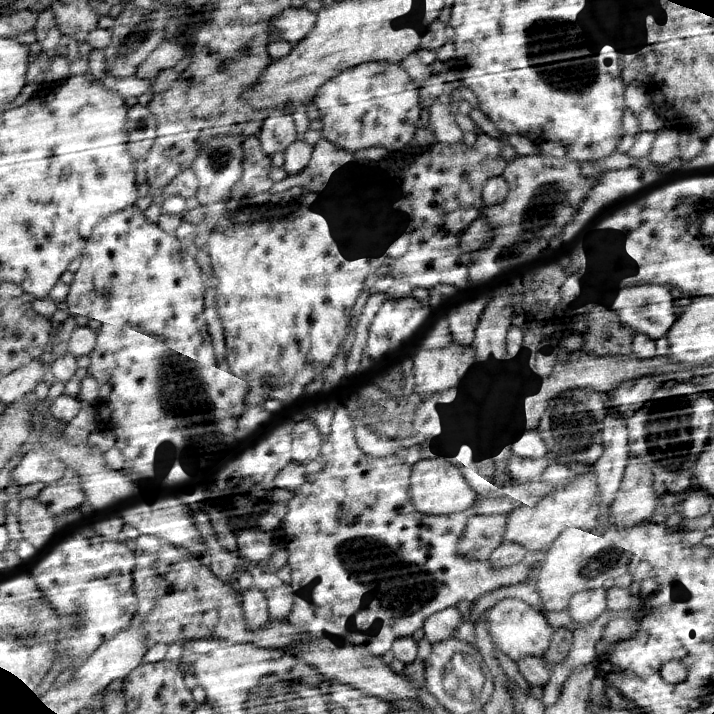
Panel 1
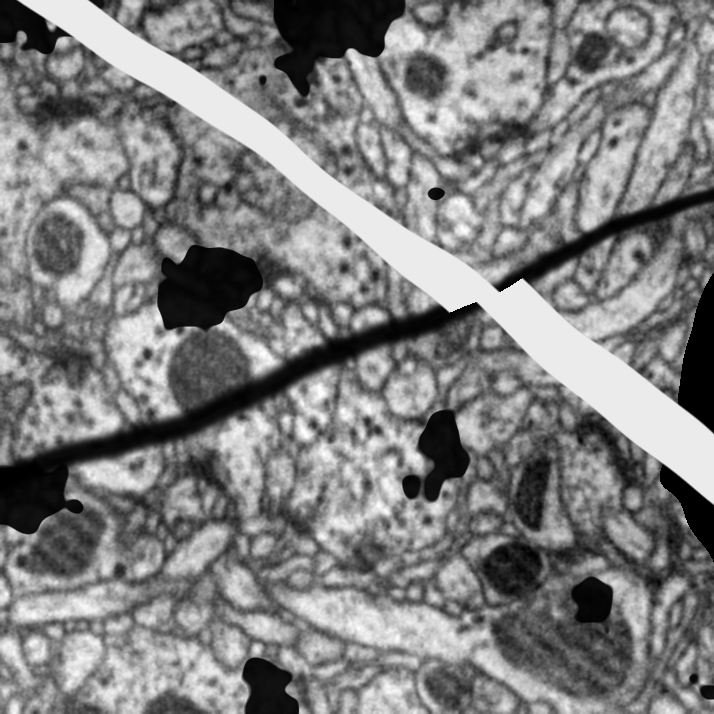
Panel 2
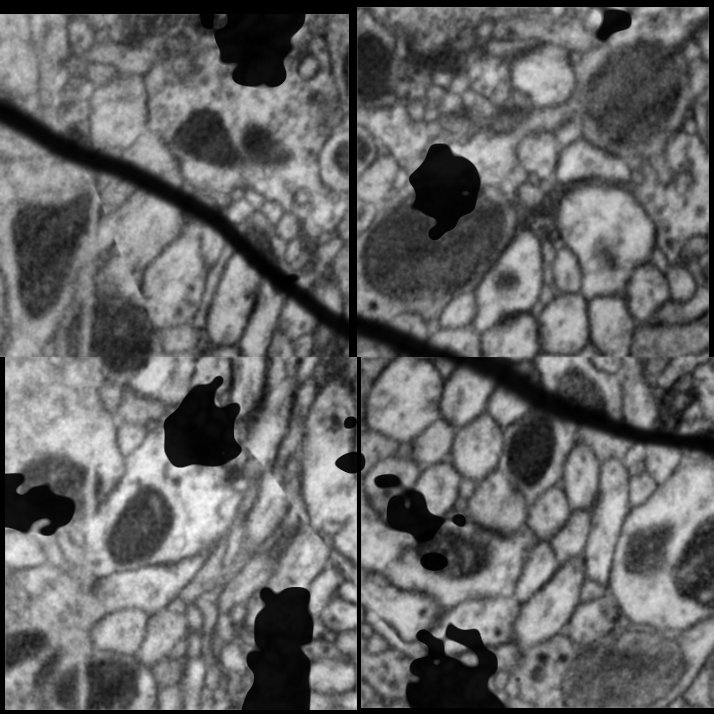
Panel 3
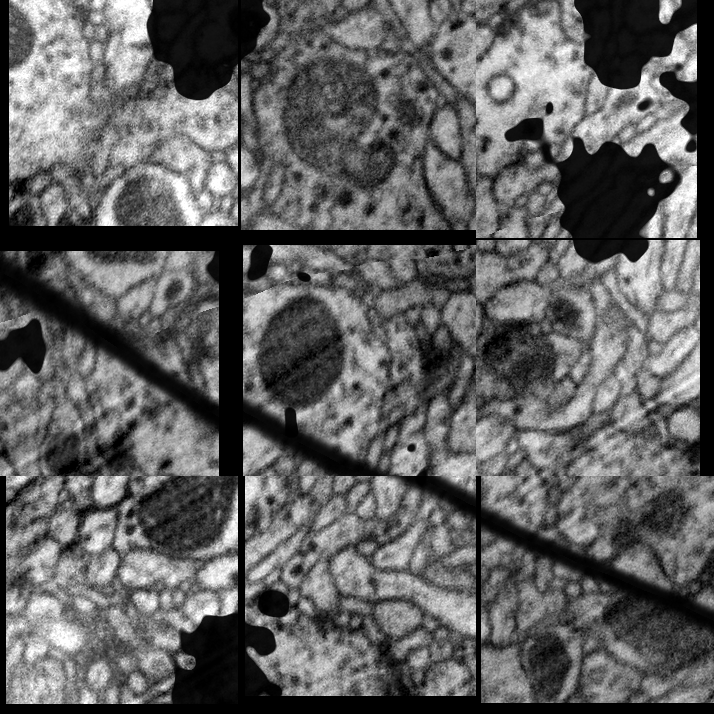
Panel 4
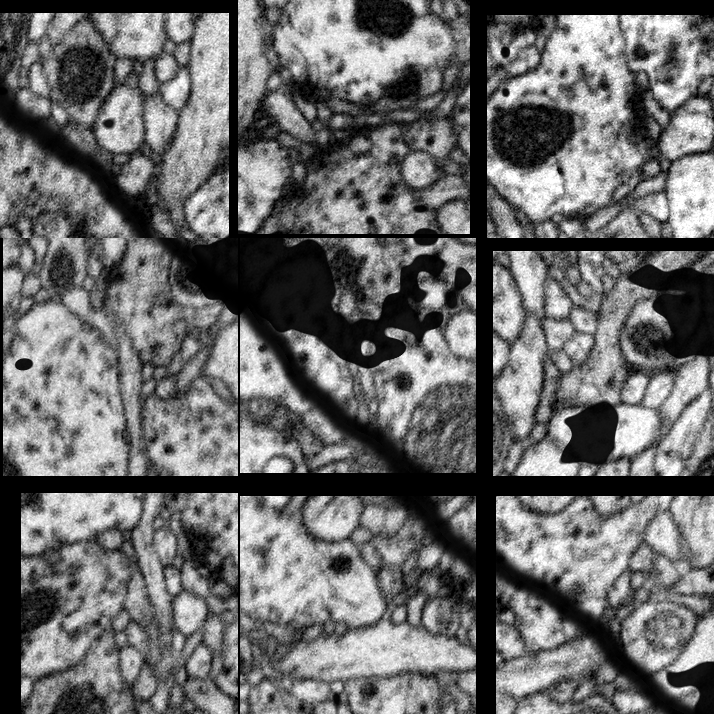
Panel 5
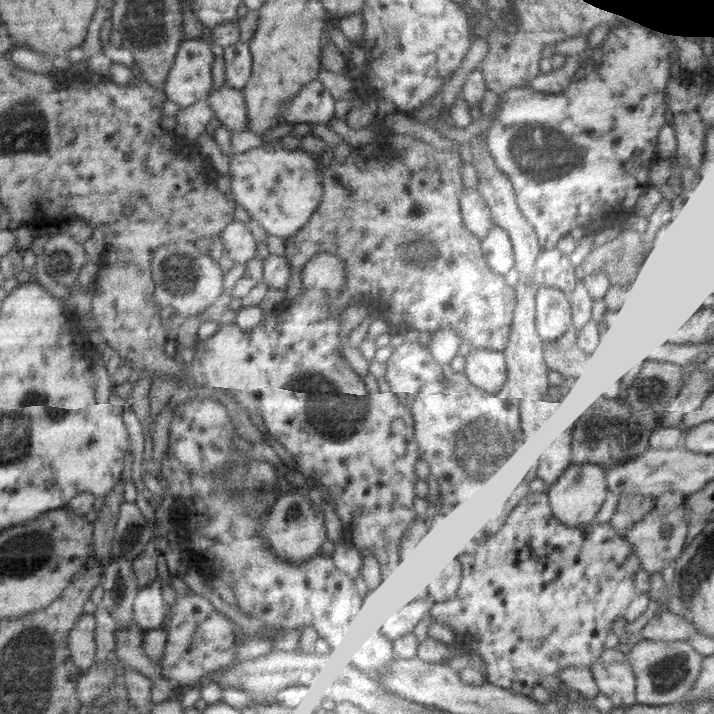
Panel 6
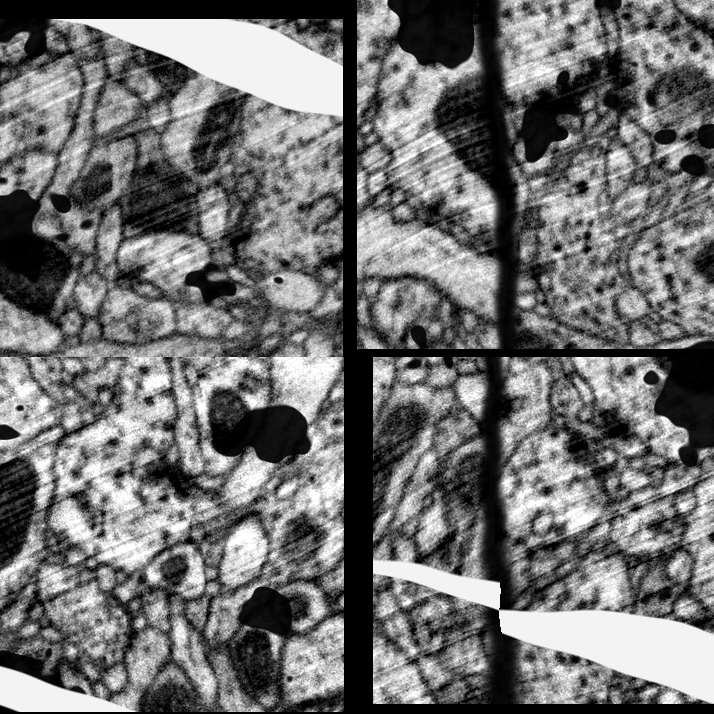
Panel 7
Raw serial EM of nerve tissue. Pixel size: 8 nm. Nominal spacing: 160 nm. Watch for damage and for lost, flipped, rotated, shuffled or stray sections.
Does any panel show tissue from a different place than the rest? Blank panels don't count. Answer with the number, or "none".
3

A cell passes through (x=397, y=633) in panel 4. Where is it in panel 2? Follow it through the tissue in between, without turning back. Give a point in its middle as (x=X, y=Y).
(x=318, y=649)

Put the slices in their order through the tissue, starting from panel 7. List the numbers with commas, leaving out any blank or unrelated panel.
7, 1, 5, 6, 2, 4

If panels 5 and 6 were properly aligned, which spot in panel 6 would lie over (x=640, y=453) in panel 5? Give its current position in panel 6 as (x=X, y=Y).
(x=661, y=501)

